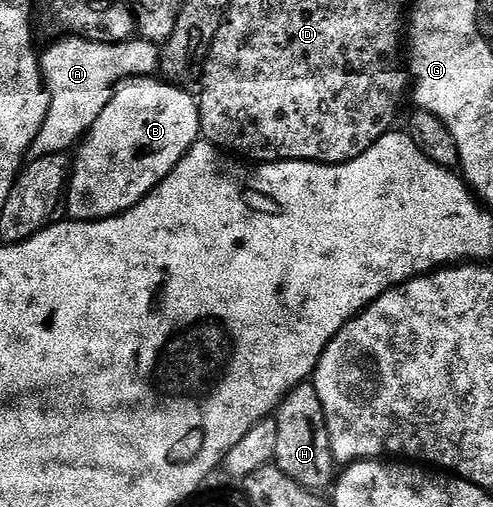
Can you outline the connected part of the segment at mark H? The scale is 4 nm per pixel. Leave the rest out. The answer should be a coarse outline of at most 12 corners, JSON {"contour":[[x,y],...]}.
{"contour":[[315,383],[280,403],[275,467],[331,489],[338,465]]}

